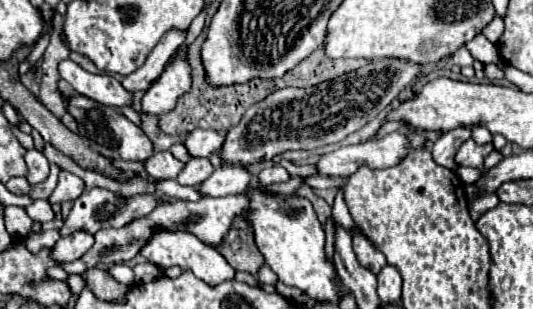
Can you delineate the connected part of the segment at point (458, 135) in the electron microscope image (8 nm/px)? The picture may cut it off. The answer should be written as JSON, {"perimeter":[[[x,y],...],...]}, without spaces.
{"perimeter":[[[457,127],[446,131],[446,133],[442,133],[442,135],[436,139],[434,147],[432,147],[432,157],[434,157],[434,161],[436,161],[438,165],[442,165],[442,167],[456,171],[458,168],[458,165],[454,161],[456,151],[458,151],[458,147],[460,147],[464,141],[468,141],[470,137],[472,137],[472,131],[466,129],[466,127]]]}

